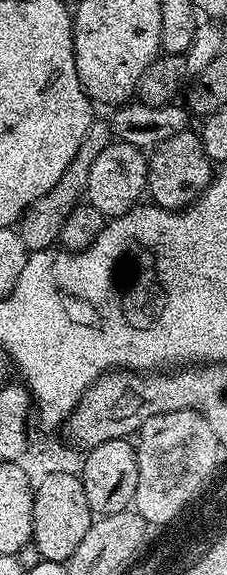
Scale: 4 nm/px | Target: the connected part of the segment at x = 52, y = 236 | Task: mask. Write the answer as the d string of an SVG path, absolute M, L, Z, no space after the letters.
M95 121L90 124L84 141L80 141L80 149L76 149L76 157L72 157L68 169L64 169L64 177L60 177L60 181L56 181L56 185L52 185L52 189L48 189L44 197L37 199L16 224L16 229L20 233L20 241L24 241L27 252L45 251L46 248L58 243L58 234L64 221L68 221L68 213L75 211L83 202L88 185L88 173L92 173L92 165L96 157L104 153L104 149L111 141L112 130L109 122Z

